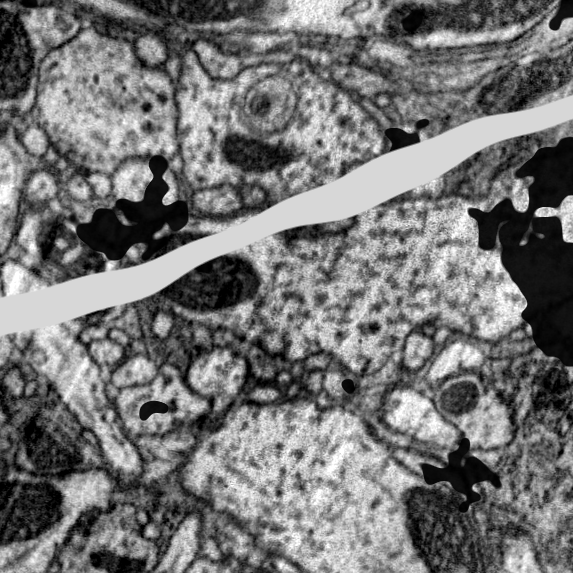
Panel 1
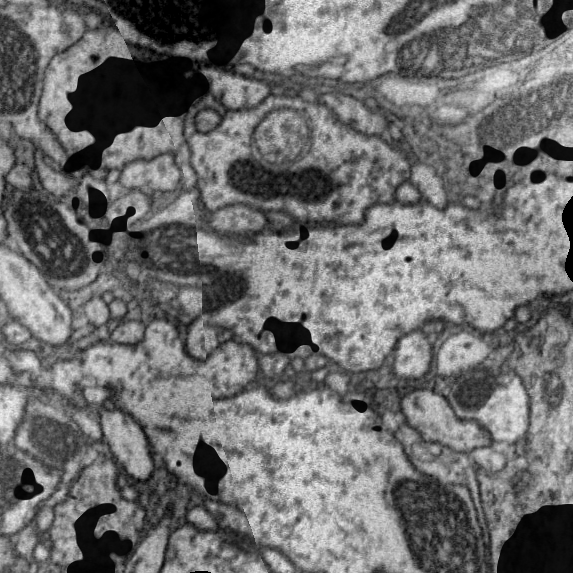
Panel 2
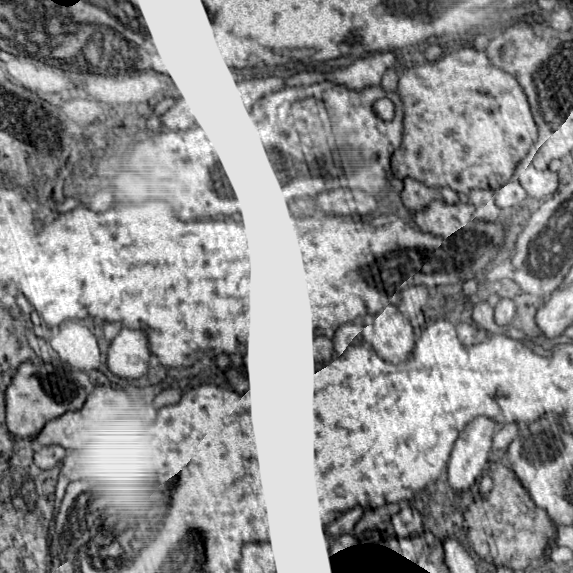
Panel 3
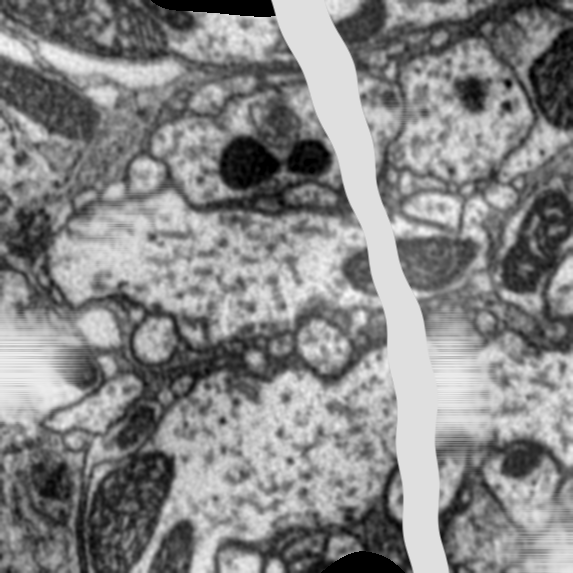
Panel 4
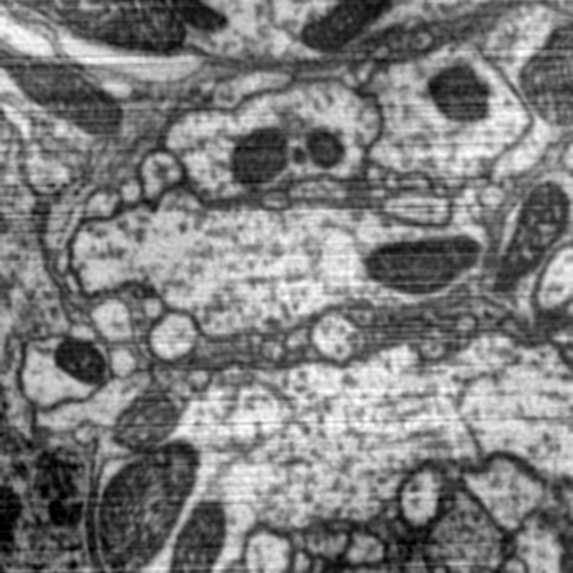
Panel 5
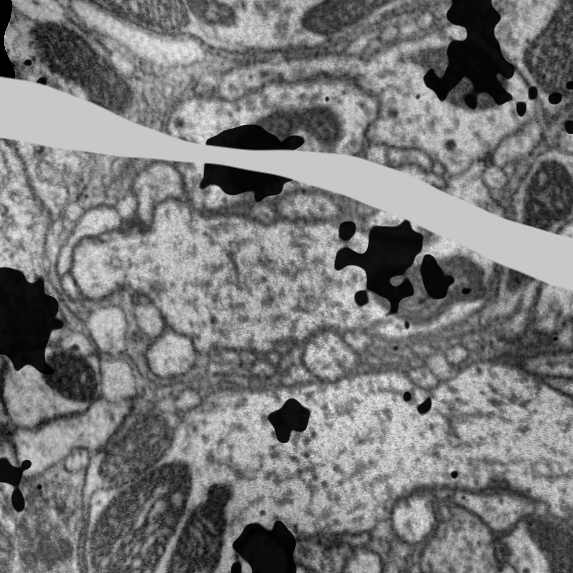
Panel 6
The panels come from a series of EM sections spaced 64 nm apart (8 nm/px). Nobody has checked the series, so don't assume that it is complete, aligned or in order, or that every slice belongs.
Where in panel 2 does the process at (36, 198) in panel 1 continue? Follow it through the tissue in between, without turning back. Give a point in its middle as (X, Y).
(54, 183)

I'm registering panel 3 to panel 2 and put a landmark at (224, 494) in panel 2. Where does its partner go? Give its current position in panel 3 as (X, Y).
(384, 495)

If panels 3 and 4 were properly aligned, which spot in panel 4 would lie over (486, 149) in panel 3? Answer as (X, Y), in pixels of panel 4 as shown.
(482, 141)

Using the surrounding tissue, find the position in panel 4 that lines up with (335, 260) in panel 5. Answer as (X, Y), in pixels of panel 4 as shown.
(321, 263)

